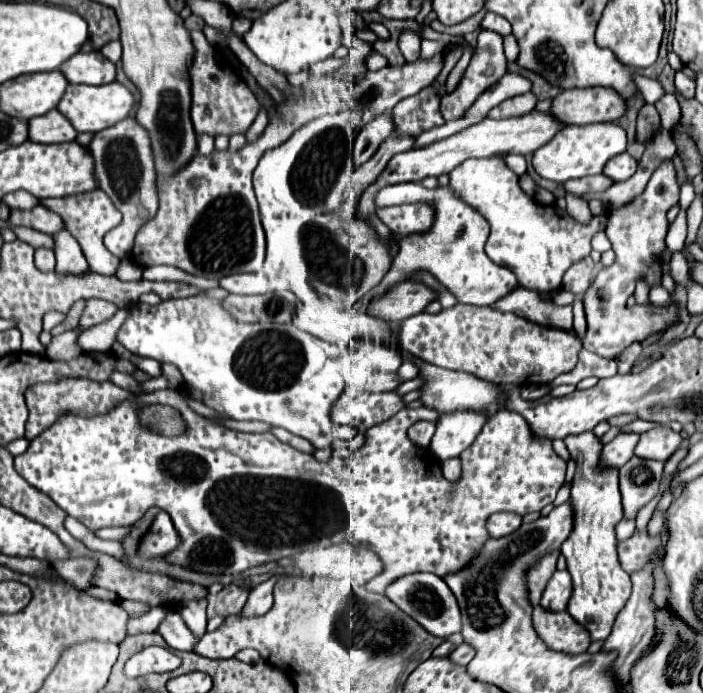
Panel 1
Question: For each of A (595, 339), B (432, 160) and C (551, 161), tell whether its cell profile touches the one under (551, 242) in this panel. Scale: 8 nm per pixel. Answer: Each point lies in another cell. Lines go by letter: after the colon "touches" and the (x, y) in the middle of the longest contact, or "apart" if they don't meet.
A: touches (607, 221)
B: touches (474, 158)
C: apart

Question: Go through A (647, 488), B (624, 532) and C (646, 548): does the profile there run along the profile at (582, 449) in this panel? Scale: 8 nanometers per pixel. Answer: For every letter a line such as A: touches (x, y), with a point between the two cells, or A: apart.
A: touches (620, 493)
B: touches (614, 528)
C: touches (619, 561)

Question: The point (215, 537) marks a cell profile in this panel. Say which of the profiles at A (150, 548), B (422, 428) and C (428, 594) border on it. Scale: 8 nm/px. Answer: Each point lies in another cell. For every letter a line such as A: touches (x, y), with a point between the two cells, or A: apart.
A: touches (175, 529)
B: touches (409, 437)
C: touches (411, 574)

